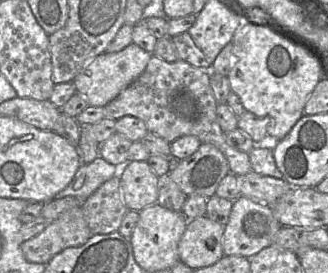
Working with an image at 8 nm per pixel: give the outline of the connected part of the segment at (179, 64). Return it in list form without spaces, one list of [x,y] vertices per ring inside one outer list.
[[[152,55],[142,74],[114,100],[104,107],[105,117],[117,120],[124,116],[141,119],[151,132],[168,143],[182,136],[195,136],[201,143],[217,147],[226,157],[234,175],[252,171],[249,153],[239,151],[226,142],[225,132],[217,121],[218,103],[210,86],[209,71],[196,68],[183,60],[166,62]]]

